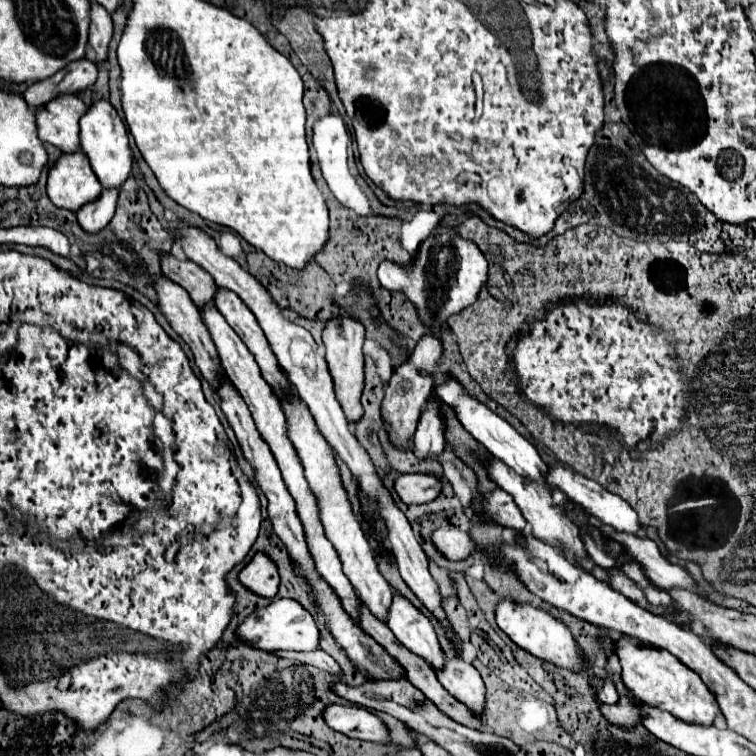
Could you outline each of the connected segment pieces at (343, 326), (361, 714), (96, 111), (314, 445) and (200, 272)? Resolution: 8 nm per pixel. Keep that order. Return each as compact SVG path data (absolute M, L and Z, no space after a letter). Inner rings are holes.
M338 317L326 323L326 329L322 333L324 345L326 345L326 363L330 377L334 381L334 391L336 397L346 413L348 423L358 423L364 415L360 395L364 389L364 353L362 353L362 343L364 343L364 327L350 317Z
M330 703L322 711L322 719L326 721L326 725L330 725L330 729L340 731L352 739L388 743L386 725L364 707Z
M110 101L94 103L88 109L88 113L80 119L80 141L82 141L82 151L90 159L90 167L94 171L96 179L102 183L102 187L120 189L132 171L132 151L128 145L128 135L126 135L124 123L118 117L116 109L110 105Z
M302 399L294 401L294 405L286 405L286 401L282 401L282 409L288 417L290 441L292 441L292 445L296 445L296 451L302 457L306 479L308 479L310 487L314 489L314 495L318 497L318 505L320 505L320 511L322 511L322 525L326 525L326 537L330 537L334 549L338 551L338 555L342 559L342 565L344 565L344 573L352 581L352 585L358 589L358 595L362 597L362 603L366 605L366 609L374 617L378 617L380 621L386 623L386 617L388 617L388 611L390 611L390 605L392 605L392 587L388 585L388 581L378 571L376 553L368 545L368 539L366 539L358 519L354 517L354 513L350 509L350 501L348 501L348 495L342 487L332 447L328 445L328 441L318 431L310 411L306 409L306 405L302 405ZM290 409L302 409L302 413L290 413Z
M162 255L162 273L170 277L174 283L184 287L192 301L202 307L208 303L214 303L216 297L216 283L210 273L206 273L200 265L184 259L176 259L172 255Z

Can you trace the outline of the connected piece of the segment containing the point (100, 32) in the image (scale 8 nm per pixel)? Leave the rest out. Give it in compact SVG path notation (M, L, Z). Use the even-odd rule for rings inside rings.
M92 3L92 23L90 23L90 47L96 53L94 63L106 63L108 59L108 43L112 39L112 17L100 5Z

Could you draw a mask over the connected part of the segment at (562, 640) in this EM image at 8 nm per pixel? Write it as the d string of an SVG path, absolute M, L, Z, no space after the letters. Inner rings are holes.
M504 597L496 605L496 623L526 653L530 653L530 655L534 655L534 657L538 657L542 661L548 661L548 663L552 663L556 667L568 669L572 673L586 673L588 675L588 685L590 685L590 689L592 689L598 703L616 705L620 701L620 693L616 691L616 685L608 677L606 669L602 665L598 665L598 663L590 663L588 657L582 653L580 645L576 643L576 639L572 637L570 629L560 619L550 615L548 611L544 611L544 609L532 605L532 603L516 603L510 597ZM592 679L600 679L602 685L592 687Z

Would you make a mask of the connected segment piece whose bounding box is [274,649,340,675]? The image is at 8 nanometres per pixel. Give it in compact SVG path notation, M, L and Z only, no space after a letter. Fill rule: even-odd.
M316 649L316 651L310 651L310 653L276 651L274 655L284 657L284 659L294 659L294 661L300 661L300 663L306 663L306 665L312 665L312 667L318 667L318 669L324 669L324 671L328 671L330 675L338 675L338 673L340 673L338 663L336 663L328 653L324 653L322 649Z

